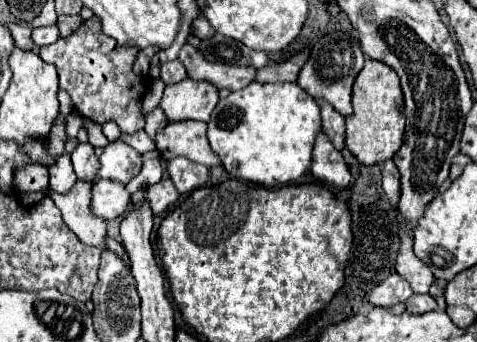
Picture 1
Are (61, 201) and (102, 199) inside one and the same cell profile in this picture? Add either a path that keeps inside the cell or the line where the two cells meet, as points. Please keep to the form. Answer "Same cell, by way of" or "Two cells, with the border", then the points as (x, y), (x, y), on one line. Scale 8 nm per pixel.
Two cells, with the border (92, 186), (91, 209), (93, 210), (93, 213), (95, 215), (98, 215), (99, 217), (106, 219), (108, 222)

